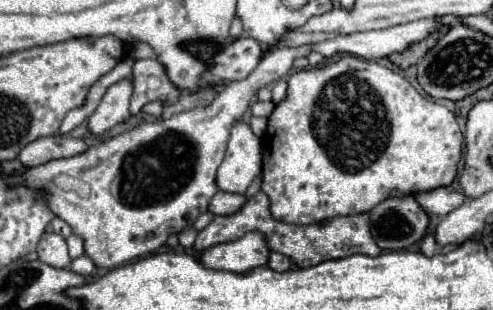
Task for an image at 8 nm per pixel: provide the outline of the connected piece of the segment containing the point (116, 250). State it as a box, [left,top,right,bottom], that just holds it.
[23,18,441,270]

